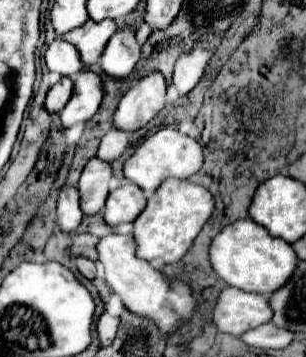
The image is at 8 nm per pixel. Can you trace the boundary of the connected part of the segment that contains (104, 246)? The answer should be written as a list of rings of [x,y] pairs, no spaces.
[[[108,234],[98,242],[98,260],[104,266],[106,284],[120,296],[128,312],[136,316],[144,316],[152,320],[162,334],[176,332],[184,320],[192,318],[196,308],[196,296],[192,294],[192,286],[184,280],[174,280],[162,274],[162,270],[152,268],[146,260],[136,258],[136,240],[132,236]]]

